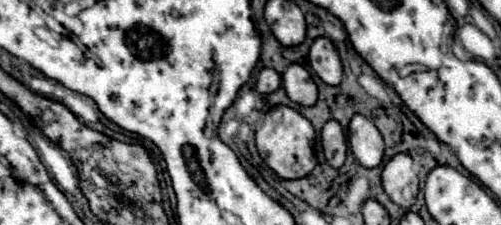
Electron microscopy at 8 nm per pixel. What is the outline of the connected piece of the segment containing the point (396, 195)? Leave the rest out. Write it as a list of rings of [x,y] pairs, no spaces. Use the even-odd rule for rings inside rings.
[[[407,153],[395,155],[385,167],[383,167],[383,189],[391,197],[393,203],[401,207],[411,207],[419,193],[419,177],[413,169],[413,159]],[[409,189],[409,197],[405,191]]]

